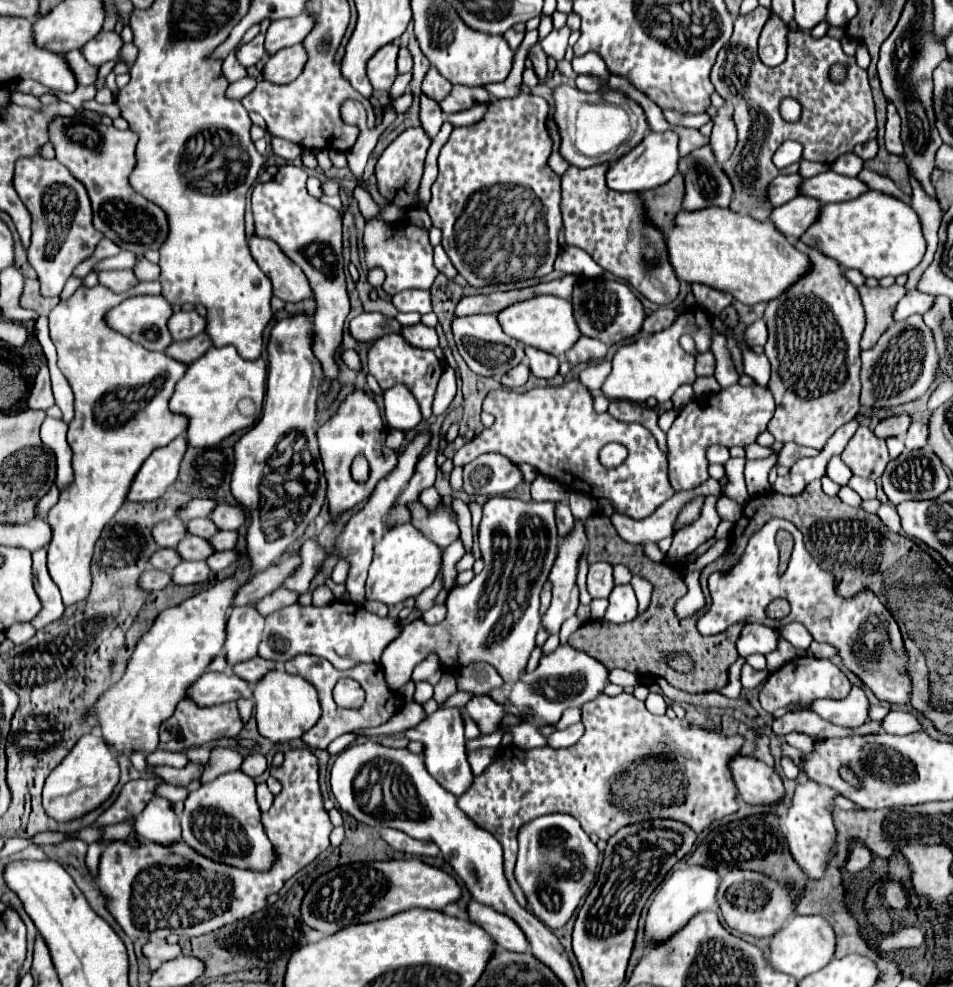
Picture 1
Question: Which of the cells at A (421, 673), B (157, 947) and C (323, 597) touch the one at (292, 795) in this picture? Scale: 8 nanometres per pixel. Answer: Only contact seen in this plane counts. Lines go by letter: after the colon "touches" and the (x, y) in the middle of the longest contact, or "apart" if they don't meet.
A: apart
B: touches (157, 938)
C: apart

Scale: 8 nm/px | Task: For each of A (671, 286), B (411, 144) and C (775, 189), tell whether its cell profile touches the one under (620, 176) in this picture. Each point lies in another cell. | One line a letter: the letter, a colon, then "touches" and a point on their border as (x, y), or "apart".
A: touches (615, 189)
B: apart
C: apart

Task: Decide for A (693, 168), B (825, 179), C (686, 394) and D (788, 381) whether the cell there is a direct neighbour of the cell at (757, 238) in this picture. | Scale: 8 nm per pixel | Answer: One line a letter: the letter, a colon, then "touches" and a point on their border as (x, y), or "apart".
A: touches (704, 208)
B: apart
C: apart
D: touches (796, 278)

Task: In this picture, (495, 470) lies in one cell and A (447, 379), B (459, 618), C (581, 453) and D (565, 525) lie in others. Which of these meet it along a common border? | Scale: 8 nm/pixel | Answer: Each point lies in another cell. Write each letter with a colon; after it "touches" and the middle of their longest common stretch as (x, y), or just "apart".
A: apart
B: touches (499, 495)
C: touches (493, 452)
D: apart

